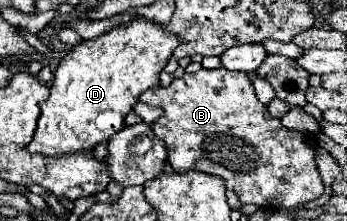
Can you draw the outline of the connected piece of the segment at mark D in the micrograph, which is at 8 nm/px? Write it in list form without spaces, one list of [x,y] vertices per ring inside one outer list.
[[[135,17],[127,23],[121,23],[101,33],[95,39],[87,39],[75,45],[61,59],[59,67],[53,73],[53,81],[49,85],[51,95],[45,103],[41,103],[41,117],[37,123],[37,131],[27,149],[47,157],[59,157],[75,151],[91,151],[101,141],[109,141],[117,131],[125,127],[123,117],[139,101],[139,95],[149,87],[159,85],[159,73],[165,69],[177,45],[179,45],[179,37],[175,33],[167,33],[159,23],[149,21],[145,17]]]

